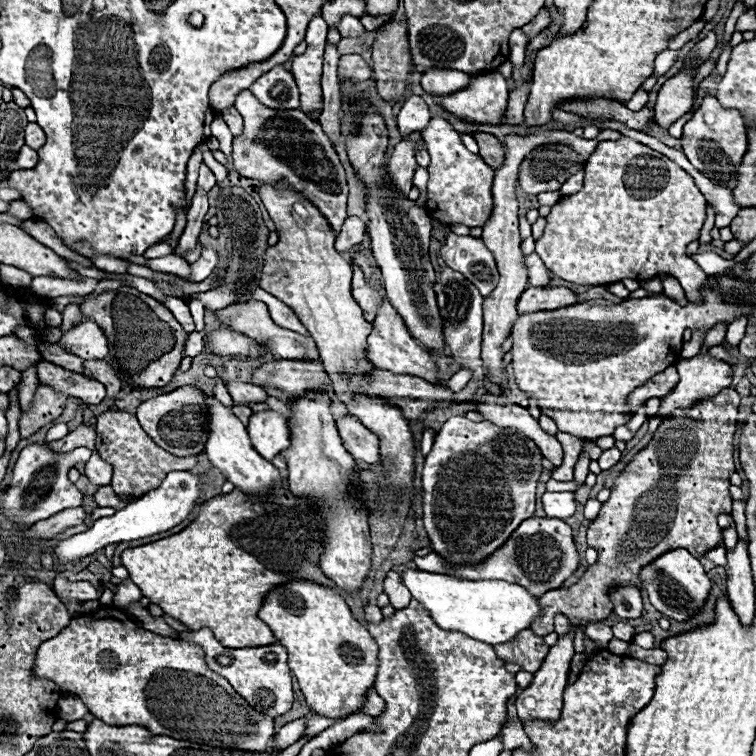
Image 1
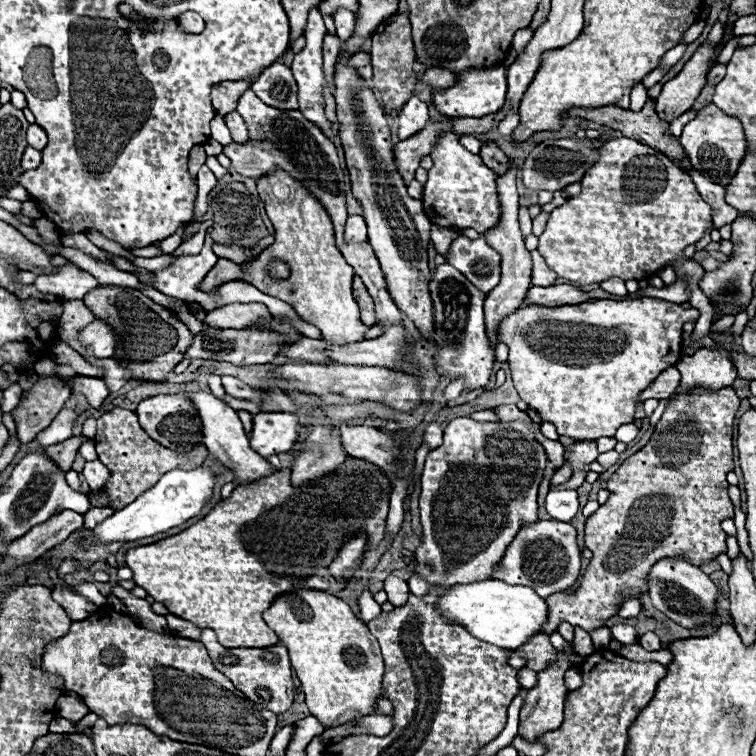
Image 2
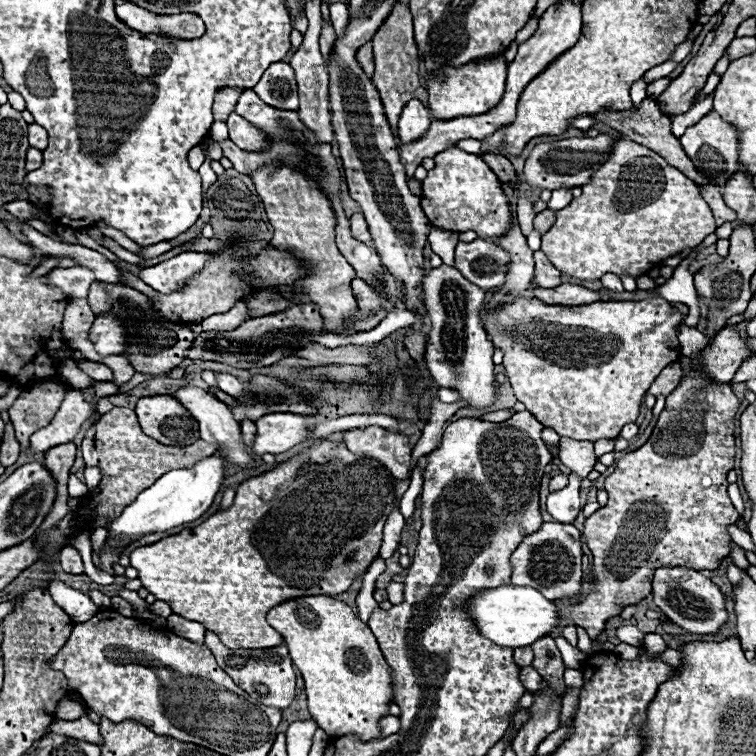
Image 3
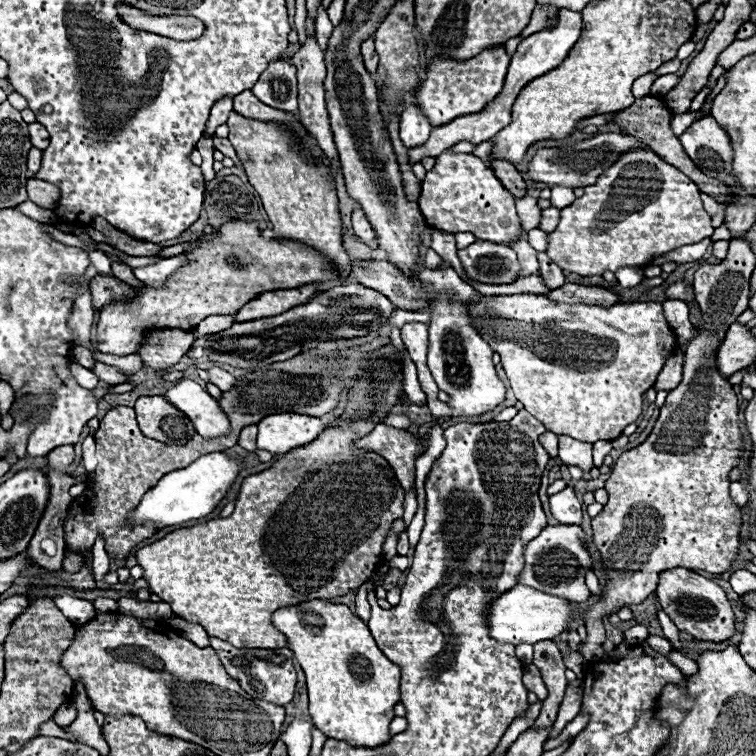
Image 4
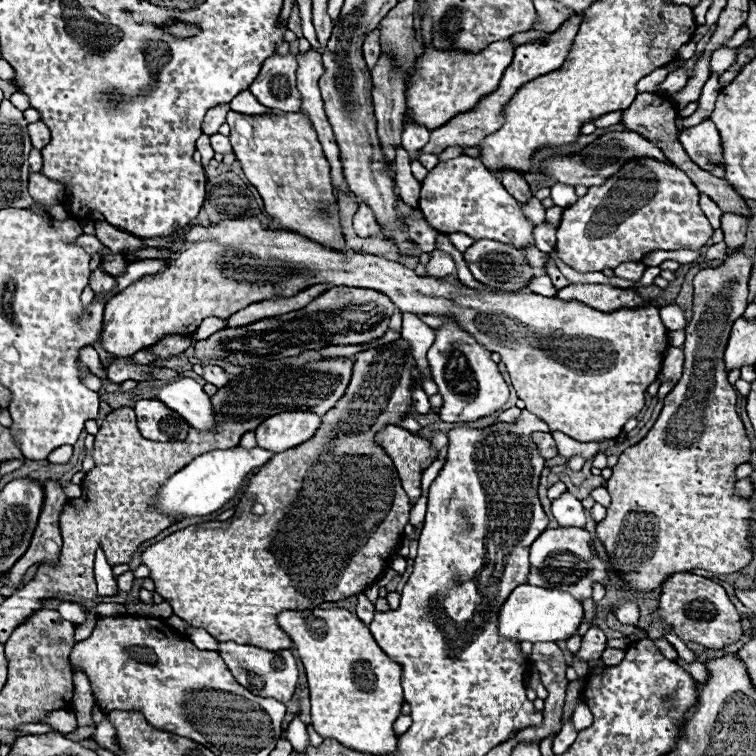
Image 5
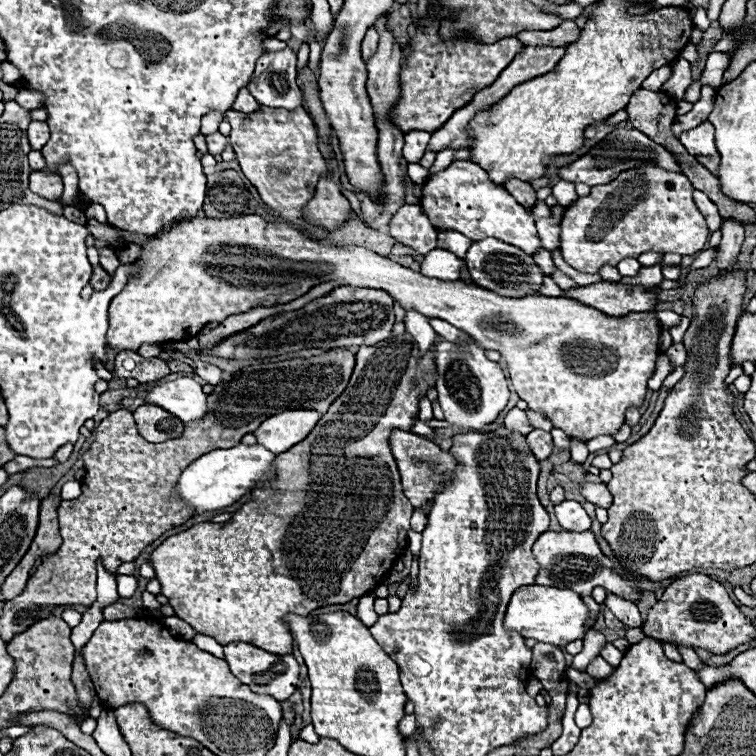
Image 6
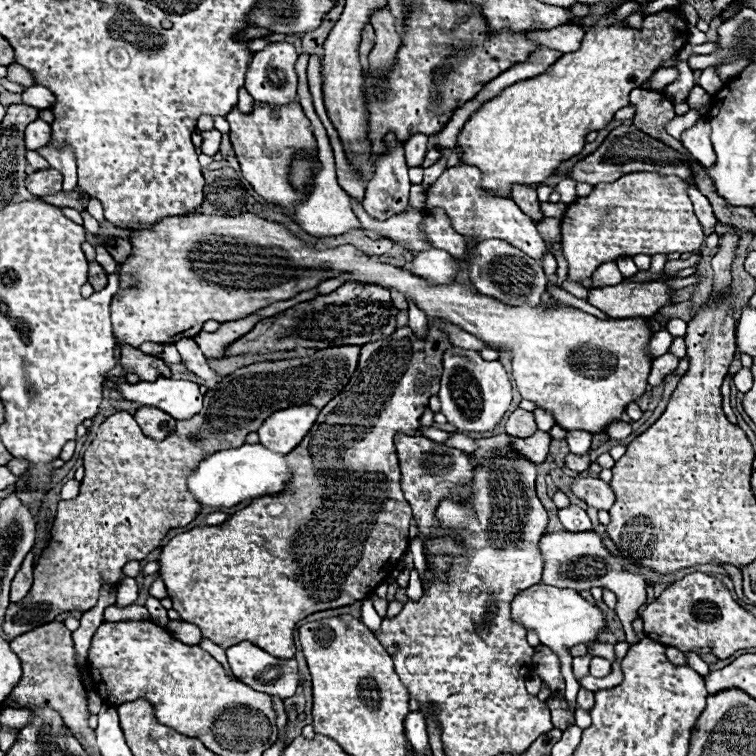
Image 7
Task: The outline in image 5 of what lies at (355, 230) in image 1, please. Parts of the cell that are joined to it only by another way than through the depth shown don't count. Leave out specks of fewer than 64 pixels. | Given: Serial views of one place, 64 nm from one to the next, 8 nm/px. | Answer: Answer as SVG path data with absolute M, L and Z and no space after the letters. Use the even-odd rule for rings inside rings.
M358 206L358 212L354 214L354 230L356 230L356 234L358 236L362 236L362 238L370 238L370 236L374 236L376 232L380 232L380 226L378 226L378 222L374 220L374 216L372 216L372 212L368 210L368 206Z

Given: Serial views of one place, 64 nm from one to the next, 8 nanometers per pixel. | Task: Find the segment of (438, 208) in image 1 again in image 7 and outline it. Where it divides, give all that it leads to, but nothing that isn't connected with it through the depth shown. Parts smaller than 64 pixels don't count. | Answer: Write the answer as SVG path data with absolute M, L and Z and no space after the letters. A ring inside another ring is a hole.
M458 164L446 168L442 176L426 190L426 208L442 208L456 232L470 238L472 242L482 242L488 238L500 238L510 242L512 246L524 250L524 254L532 258L542 258L546 252L546 244L540 238L536 224L530 216L526 216L512 198L504 198L492 194L482 188L482 172L476 166Z

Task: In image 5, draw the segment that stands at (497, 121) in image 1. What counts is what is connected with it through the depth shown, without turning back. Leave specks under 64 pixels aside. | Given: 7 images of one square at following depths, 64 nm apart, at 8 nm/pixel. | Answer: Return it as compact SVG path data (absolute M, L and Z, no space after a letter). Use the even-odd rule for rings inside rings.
M510 40L486 46L478 54L448 54L438 52L432 46L426 46L422 60L414 66L414 72L408 78L406 92L406 104L410 110L408 114L412 114L416 122L428 126L428 130L434 130L458 114L470 112L472 108L478 106L482 98L486 98L496 90L496 86L504 76L504 70L512 62L512 56L514 48Z

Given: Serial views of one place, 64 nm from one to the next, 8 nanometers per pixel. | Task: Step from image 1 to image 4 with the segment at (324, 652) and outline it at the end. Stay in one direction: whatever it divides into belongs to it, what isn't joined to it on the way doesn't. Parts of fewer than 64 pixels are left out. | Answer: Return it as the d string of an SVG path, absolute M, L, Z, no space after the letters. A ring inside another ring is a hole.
M308 600L296 606L280 608L272 614L272 624L286 636L288 648L306 674L306 688L310 696L310 716L318 730L328 738L348 740L356 746L378 746L390 738L388 726L394 718L394 706L400 700L400 670L384 658L376 646L368 626L350 612L344 604L330 604L330 600Z

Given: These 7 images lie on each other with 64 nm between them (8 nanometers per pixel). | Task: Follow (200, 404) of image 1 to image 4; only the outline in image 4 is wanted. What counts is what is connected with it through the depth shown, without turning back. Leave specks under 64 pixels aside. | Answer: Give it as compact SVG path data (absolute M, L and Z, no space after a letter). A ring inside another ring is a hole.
M140 396L136 416L144 436L164 444L186 444L196 434L192 420L164 396Z

